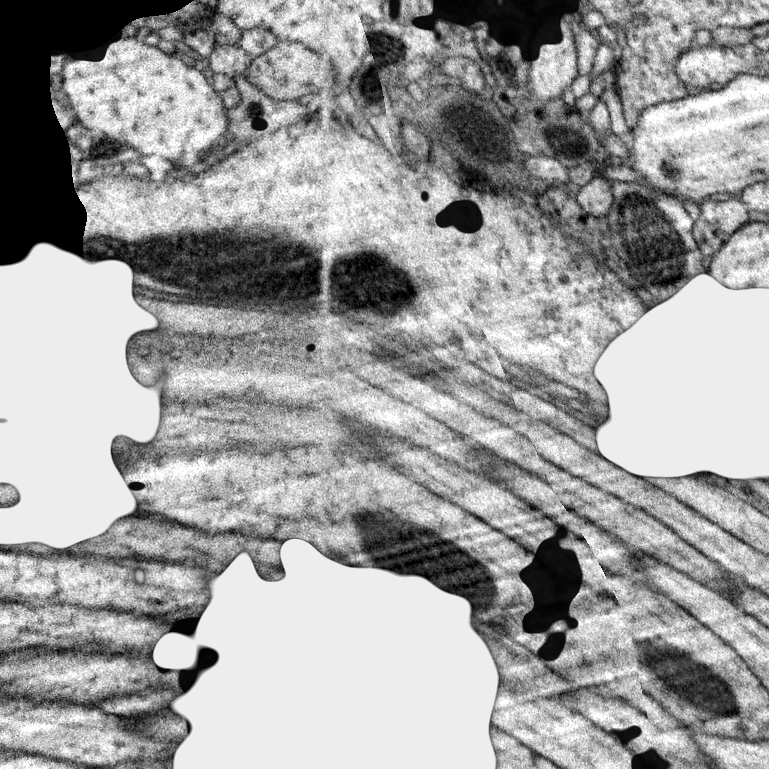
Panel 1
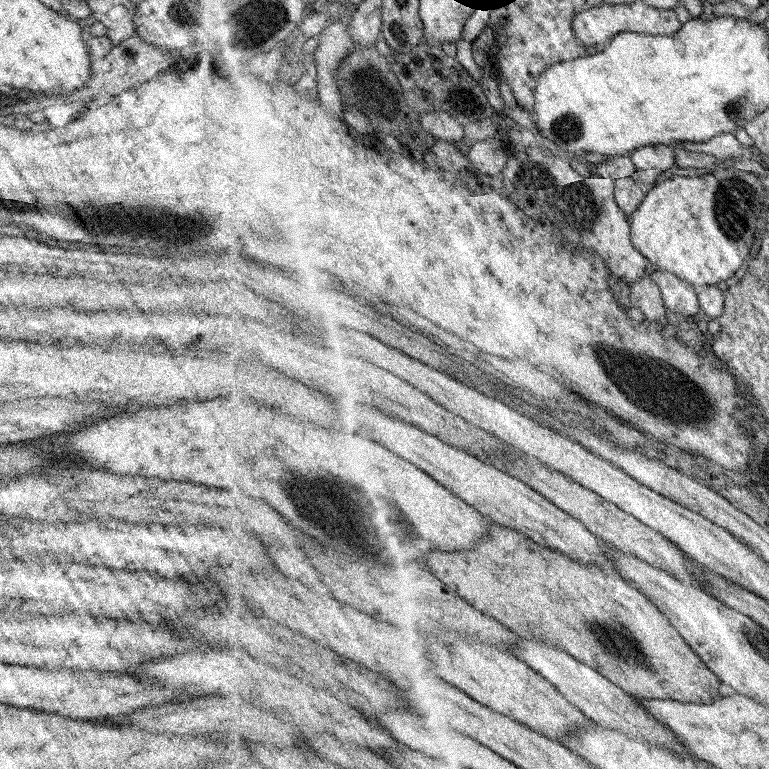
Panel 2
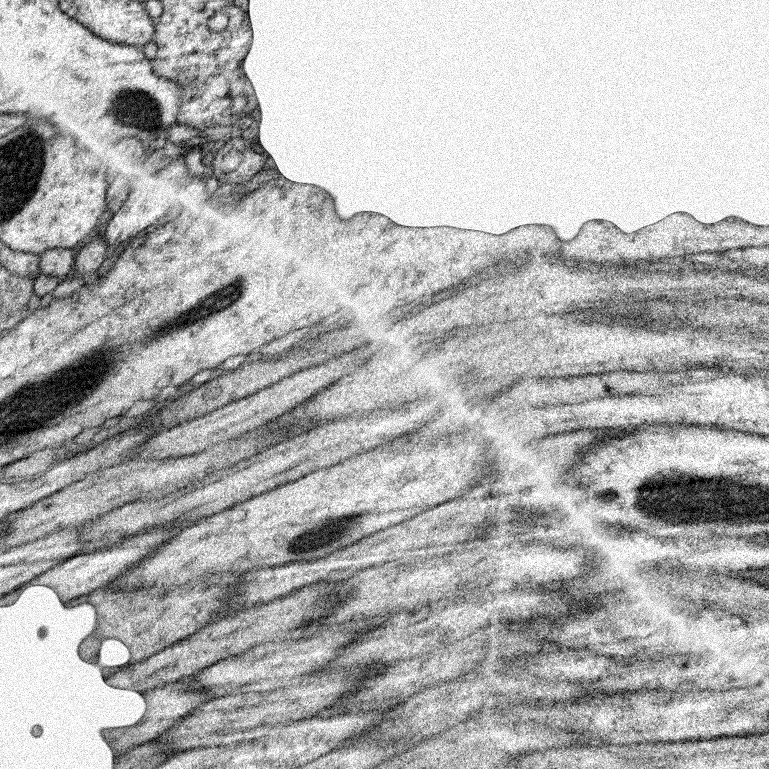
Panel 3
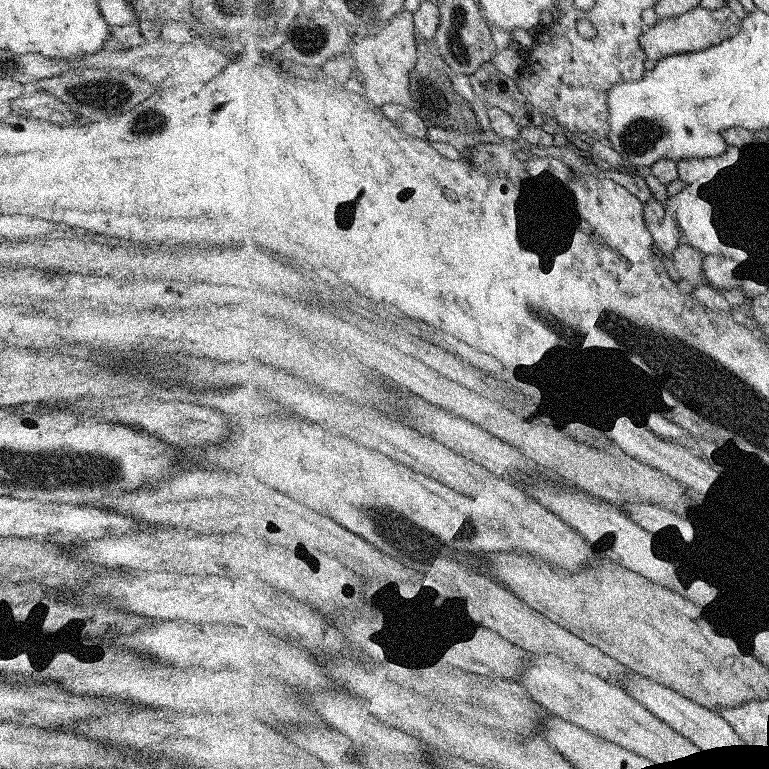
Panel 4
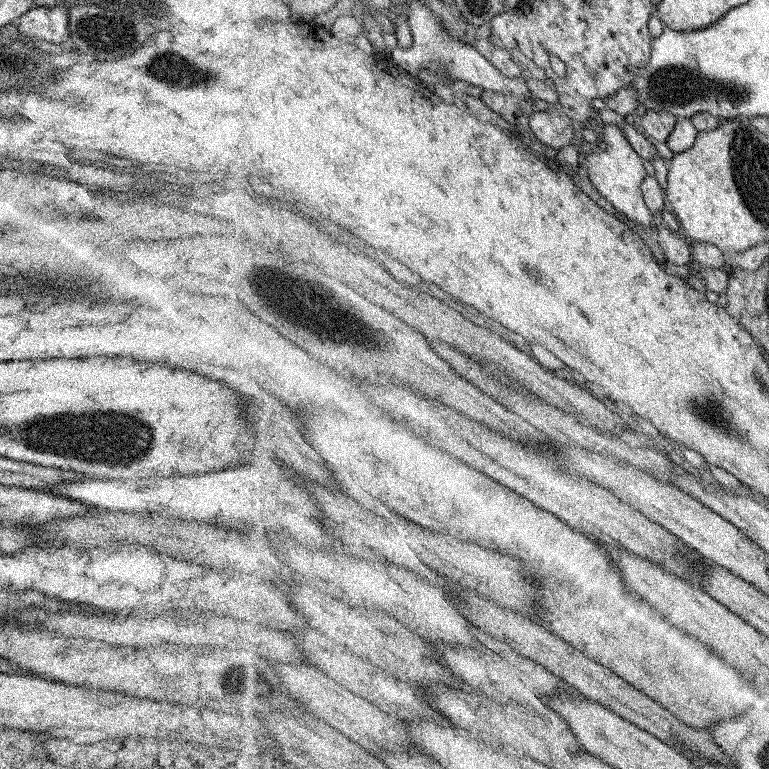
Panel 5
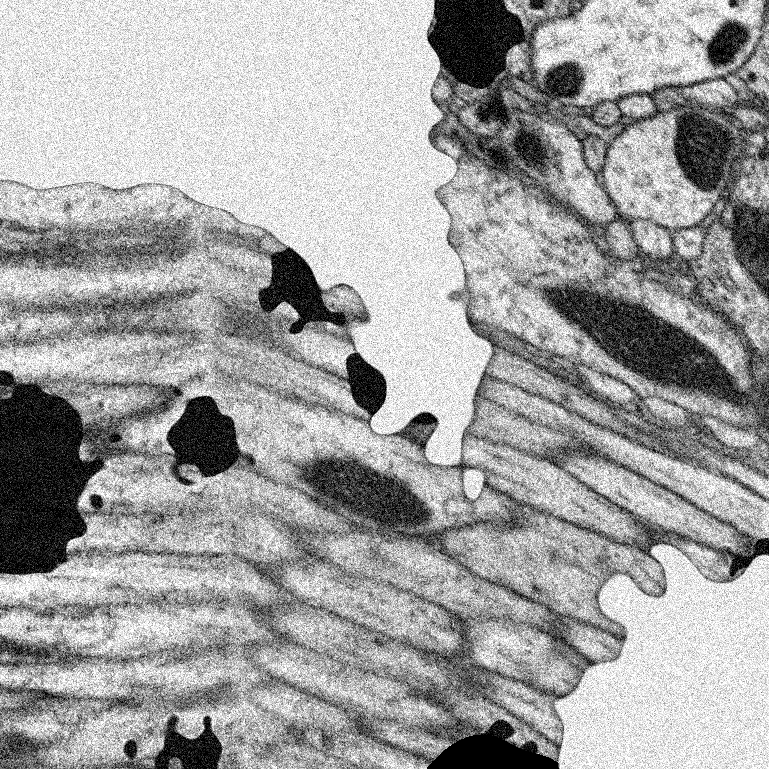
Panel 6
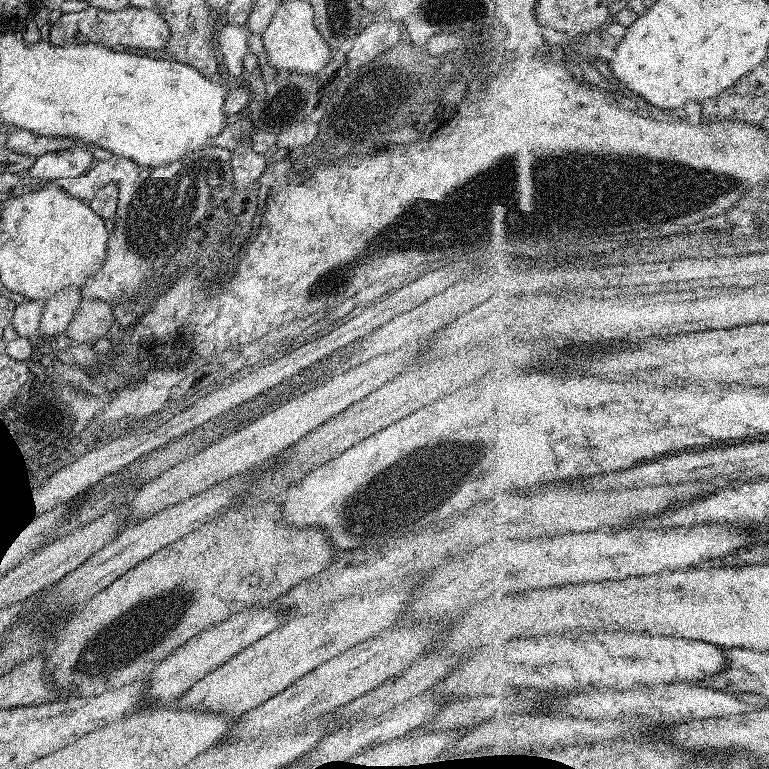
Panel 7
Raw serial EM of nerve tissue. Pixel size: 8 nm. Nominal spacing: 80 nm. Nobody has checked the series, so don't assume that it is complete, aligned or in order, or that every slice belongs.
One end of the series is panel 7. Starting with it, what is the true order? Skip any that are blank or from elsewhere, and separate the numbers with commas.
7, 1, 2, 6, 4, 3, 5

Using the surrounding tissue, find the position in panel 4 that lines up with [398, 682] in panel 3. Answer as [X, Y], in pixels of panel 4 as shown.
[339, 686]

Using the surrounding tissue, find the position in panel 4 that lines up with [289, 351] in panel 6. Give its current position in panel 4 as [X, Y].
[328, 382]

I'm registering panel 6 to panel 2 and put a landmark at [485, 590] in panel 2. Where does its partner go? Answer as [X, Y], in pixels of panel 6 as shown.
[483, 556]

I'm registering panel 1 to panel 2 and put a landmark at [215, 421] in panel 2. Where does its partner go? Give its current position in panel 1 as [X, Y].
[304, 473]

